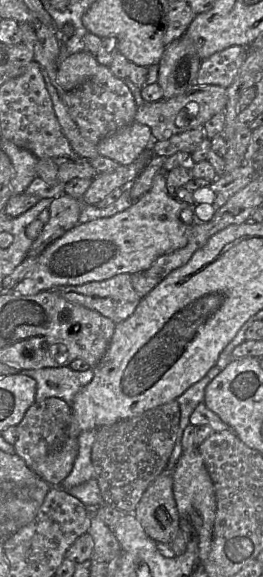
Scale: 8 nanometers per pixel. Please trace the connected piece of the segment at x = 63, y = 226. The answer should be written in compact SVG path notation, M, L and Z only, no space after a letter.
M64 194L54 198L49 206L49 221L39 236L32 241L27 256L38 256L47 246L78 224L84 203L79 198Z

